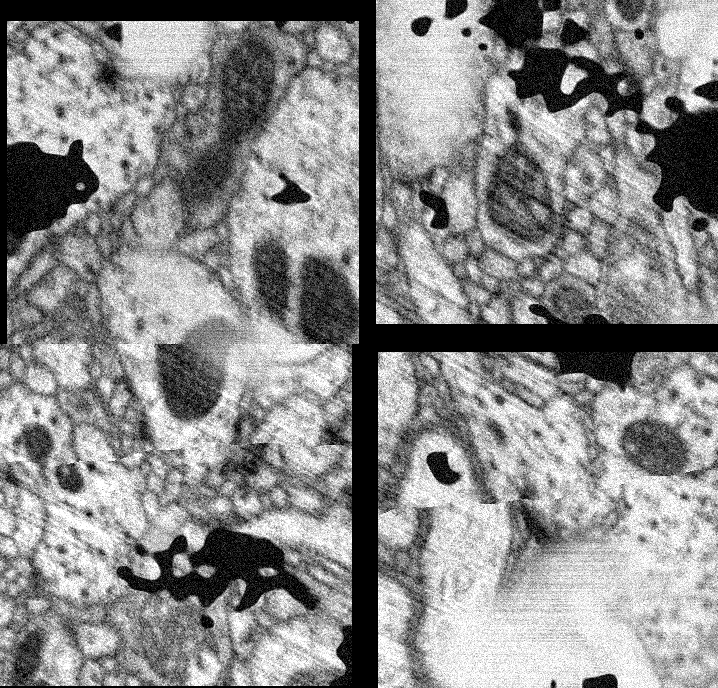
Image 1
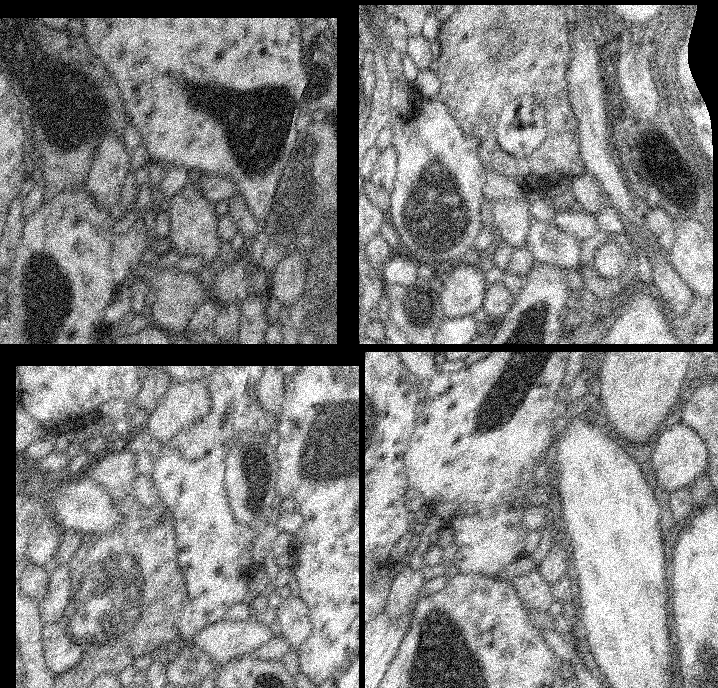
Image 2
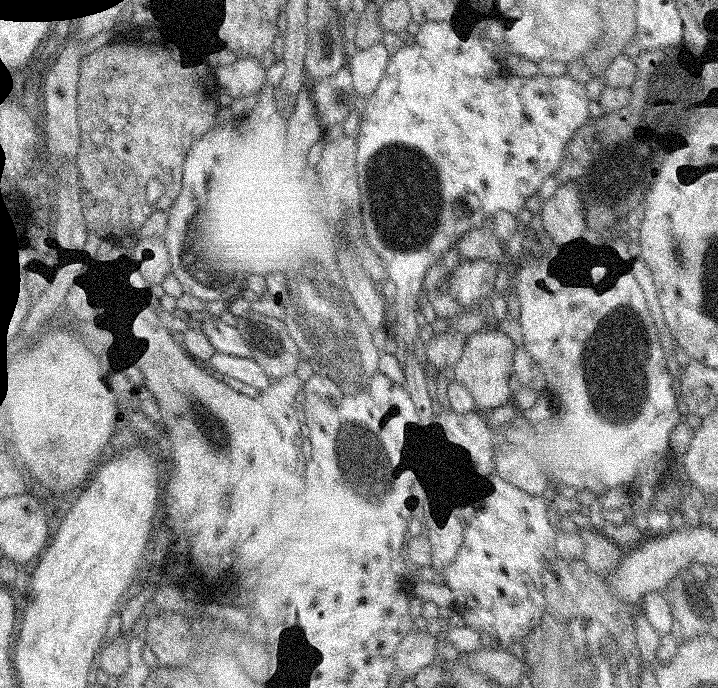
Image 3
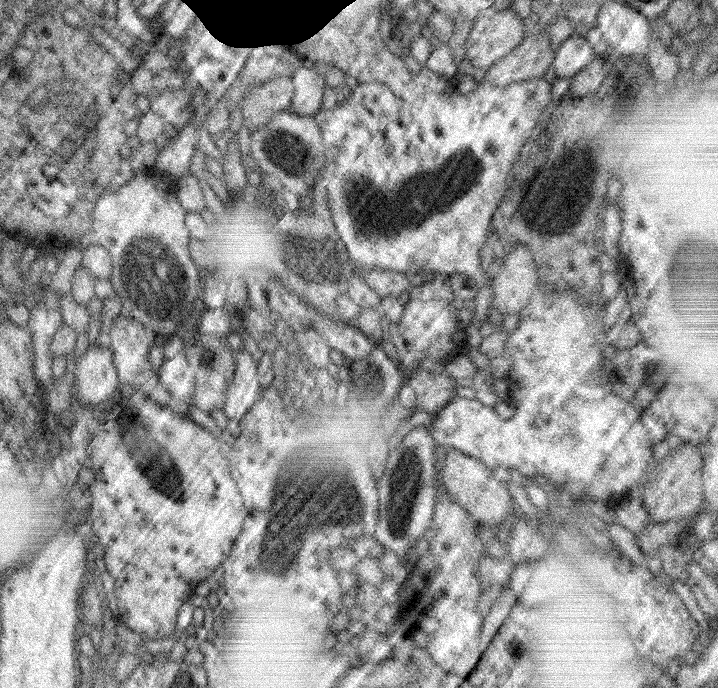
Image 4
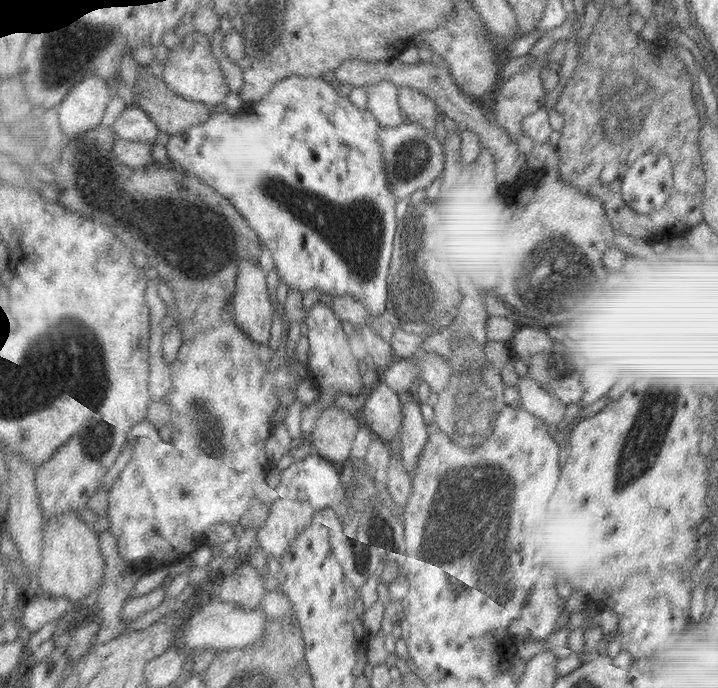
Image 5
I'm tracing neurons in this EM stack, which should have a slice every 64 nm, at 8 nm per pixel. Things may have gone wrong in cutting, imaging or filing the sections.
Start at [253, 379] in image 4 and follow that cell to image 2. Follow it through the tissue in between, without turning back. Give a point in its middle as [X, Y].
[474, 450]

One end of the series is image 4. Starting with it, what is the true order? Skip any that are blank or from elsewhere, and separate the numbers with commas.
4, 5, 2, 3, 1

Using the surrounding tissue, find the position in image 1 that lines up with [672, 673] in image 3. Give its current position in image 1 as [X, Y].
[267, 655]

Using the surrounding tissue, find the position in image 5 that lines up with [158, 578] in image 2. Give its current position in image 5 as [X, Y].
[292, 680]

